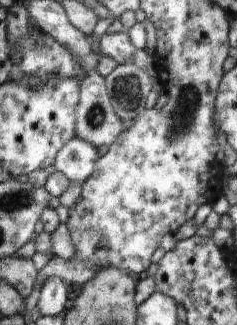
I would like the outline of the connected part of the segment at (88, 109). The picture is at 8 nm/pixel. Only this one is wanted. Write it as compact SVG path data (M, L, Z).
M95 71L86 73L79 85L79 103L75 107L75 137L93 147L109 146L117 141L123 127L107 95L105 78Z

